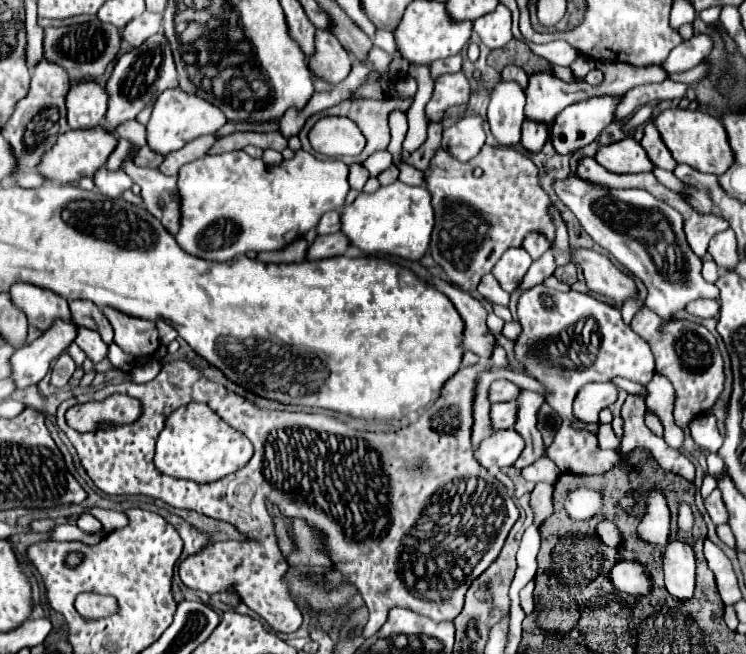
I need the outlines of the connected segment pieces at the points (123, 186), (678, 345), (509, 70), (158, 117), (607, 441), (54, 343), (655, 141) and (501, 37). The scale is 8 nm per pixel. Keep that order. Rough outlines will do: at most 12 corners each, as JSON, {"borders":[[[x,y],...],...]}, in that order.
{"borders":[[[102,166],[94,174],[100,194],[118,198],[132,186],[126,172]],[[646,304],[630,328],[670,372],[674,418],[714,408],[726,376],[702,324],[666,322]],[[506,66],[500,74],[502,82],[518,82],[524,90],[526,72],[518,66]],[[180,88],[158,96],[148,120],[152,152],[166,156],[228,120]],[[600,424],[600,448],[620,446],[612,424]],[[56,320],[10,358],[18,390],[38,384],[76,336],[74,322]],[[652,120],[644,124],[640,144],[654,166],[674,170],[676,160]],[[504,4],[474,20],[474,32],[490,50],[512,40]]]}

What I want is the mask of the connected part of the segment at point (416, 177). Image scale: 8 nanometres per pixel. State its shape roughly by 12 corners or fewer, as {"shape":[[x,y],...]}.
{"shape":[[400,164],[398,180],[414,186],[422,184],[424,174]]}

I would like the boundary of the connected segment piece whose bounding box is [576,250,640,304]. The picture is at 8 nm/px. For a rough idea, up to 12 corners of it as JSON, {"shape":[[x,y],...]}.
{"shape":[[578,250],[588,288],[616,304],[640,300],[634,278],[610,258]]}

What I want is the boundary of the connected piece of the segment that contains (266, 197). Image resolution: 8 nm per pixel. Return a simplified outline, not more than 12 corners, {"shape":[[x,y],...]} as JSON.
{"shape":[[342,160],[180,170],[180,248],[278,252],[350,190]]}

